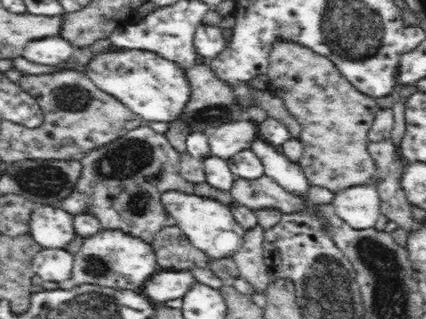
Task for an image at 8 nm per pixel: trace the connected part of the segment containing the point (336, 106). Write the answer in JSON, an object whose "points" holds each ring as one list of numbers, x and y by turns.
{"points":[[293,42,274,45,266,74,269,84,273,86,271,92,284,100,284,104,289,106,289,112,301,124,299,139,304,148,298,163,305,171,310,184,328,188,334,194,343,189,349,189,350,186,373,184,371,174,377,172,377,168,375,159,369,156,367,143,369,143,371,125,374,124,376,114,380,110,375,98,363,94,350,81,343,78,334,62,327,57,312,53,310,49,305,49]]}

